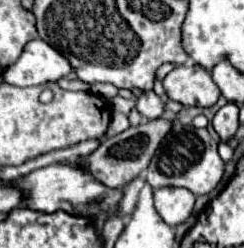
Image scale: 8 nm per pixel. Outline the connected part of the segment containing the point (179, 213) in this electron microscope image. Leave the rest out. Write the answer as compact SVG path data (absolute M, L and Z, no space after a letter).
M184 188L154 190L154 208L168 226L182 224L192 214L194 200L194 194Z

